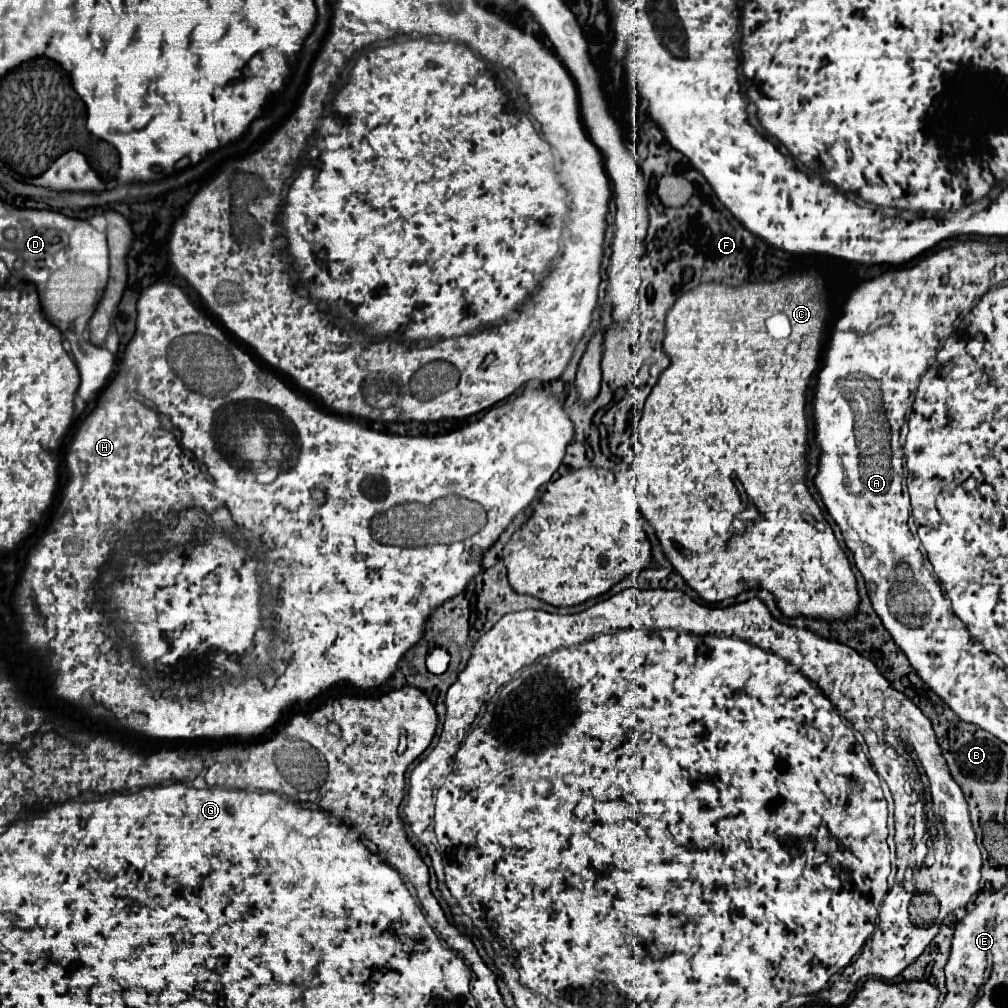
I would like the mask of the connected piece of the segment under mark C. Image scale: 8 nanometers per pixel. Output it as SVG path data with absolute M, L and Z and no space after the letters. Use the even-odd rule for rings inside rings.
M808 273L788 277L788 279L778 279L774 283L746 283L746 285L740 285L740 287L726 287L726 285L720 285L720 283L698 285L696 289L682 293L680 299L674 303L674 307L670 309L670 313L666 317L664 351L668 353L672 363L664 371L664 375L660 375L660 381L656 383L650 397L646 399L642 419L640 419L640 425L638 425L640 444L637 448L633 448L635 457L632 463L627 468L626 474L615 474L615 469L613 473L616 477L619 497L625 499L625 480L629 481L631 478L634 480L632 473L630 473L630 467L636 467L634 490L636 497L638 497L640 513L656 529L656 535L660 539L662 551L668 557L668 561L686 579L686 583L692 589L698 591L698 595L704 601L718 603L718 601L736 597L742 591L764 585L764 589L768 589L776 597L782 613L786 613L790 617L804 615L804 617L824 619L824 621L846 621L858 609L860 597L858 597L858 589L856 589L856 577L850 569L850 561L848 561L844 549L840 547L840 543L836 541L836 537L832 533L832 527L826 525L822 531L818 531L814 527L814 523L804 519L806 515L822 515L818 503L812 499L812 495L806 487L806 477L804 477L806 475L804 443L806 443L806 435L808 435L808 423L806 423L806 411L804 409L806 409L806 389L808 389L808 383L810 383L810 379L812 379L812 375L818 367L826 319L828 319L826 295L824 295L822 287L816 283L816 277L812 277ZM732 475L736 475L736 479L742 483L750 503L758 509L760 519L756 519L756 521L742 519L744 503L740 499L740 493L734 485Z

